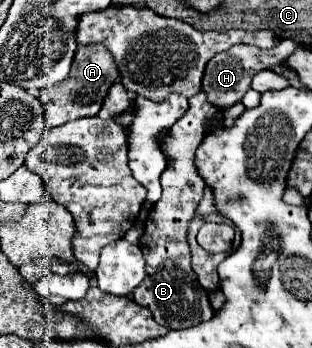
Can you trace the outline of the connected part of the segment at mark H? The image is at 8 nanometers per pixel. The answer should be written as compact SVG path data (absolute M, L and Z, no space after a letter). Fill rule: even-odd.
M280 41L272 49L258 49L258 47L252 47L252 45L236 45L228 51L224 51L224 53L218 53L206 65L204 79L202 79L202 91L208 95L208 99L216 107L226 109L226 107L234 105L236 101L240 101L244 97L244 93L250 89L250 81L256 73L260 73L268 67L274 67L274 65L282 65L282 61L288 55L292 55L294 49L296 49L294 41Z

